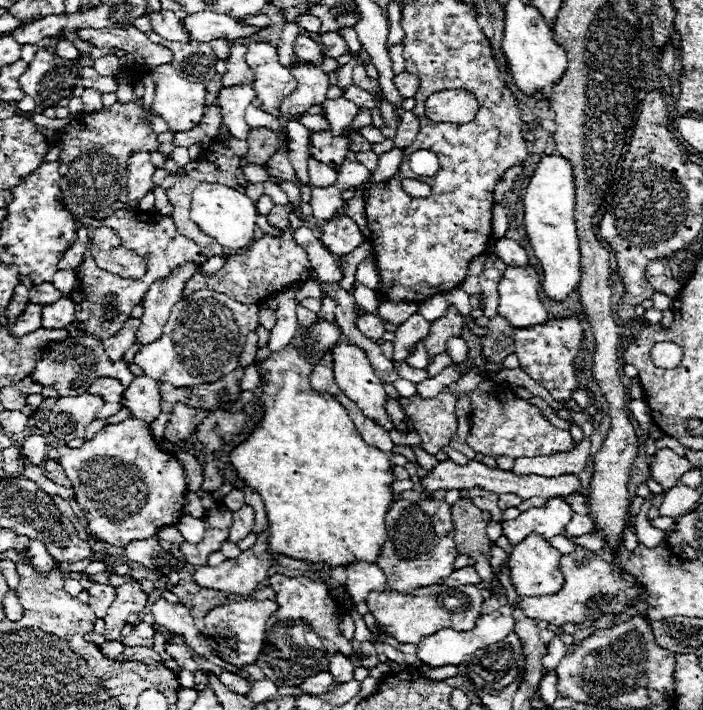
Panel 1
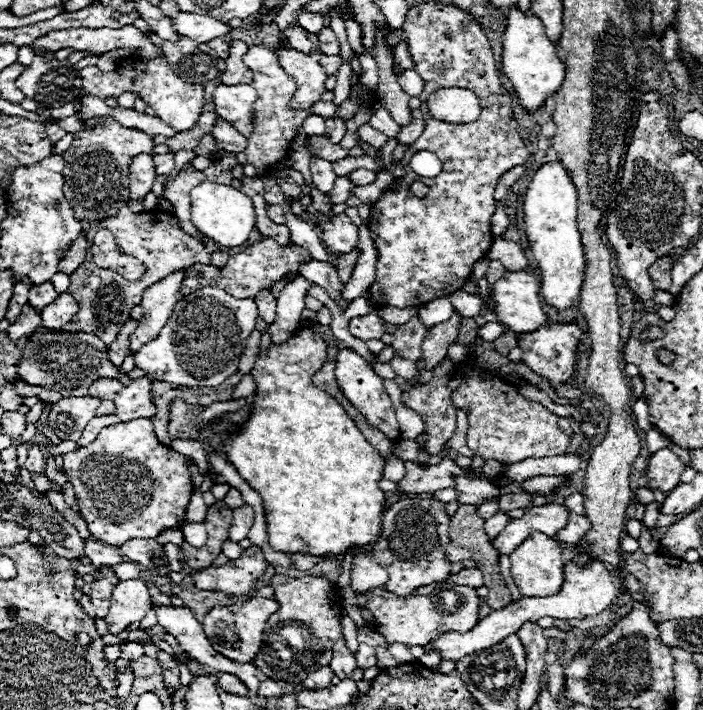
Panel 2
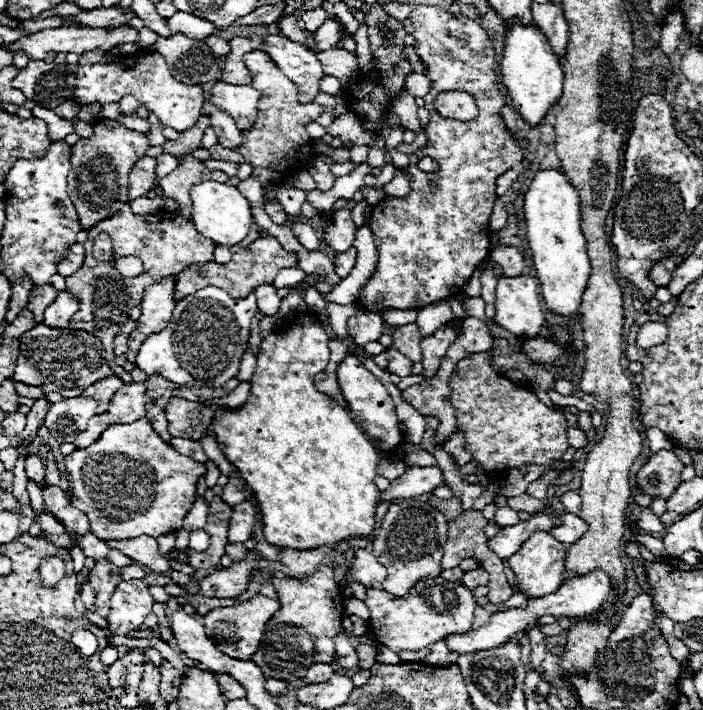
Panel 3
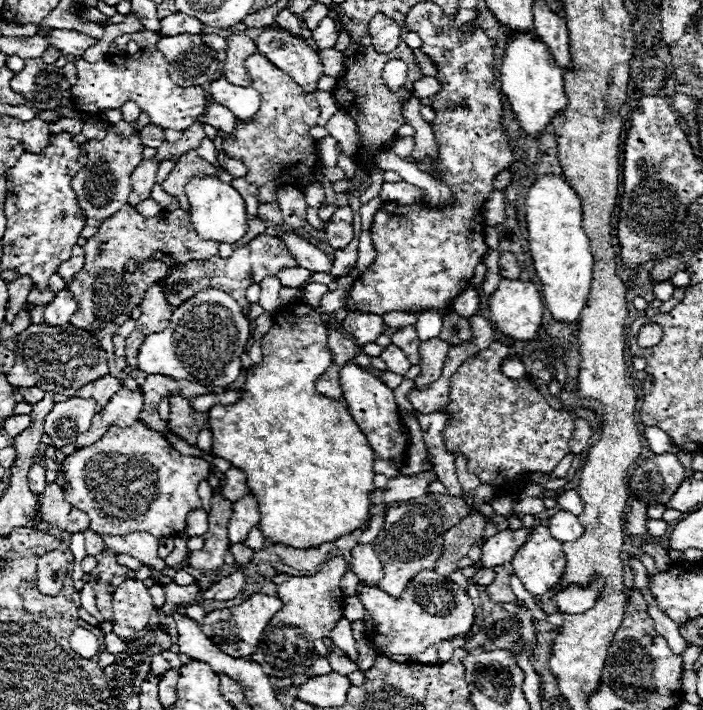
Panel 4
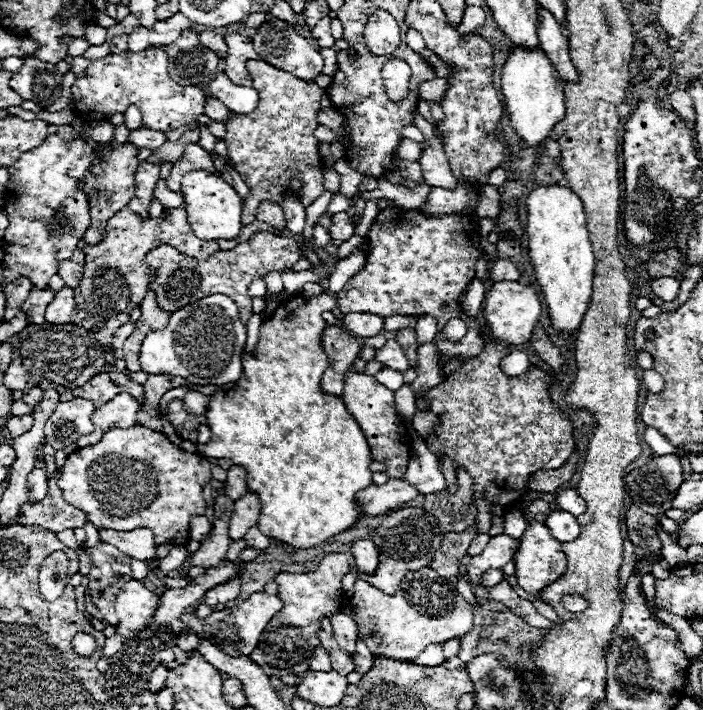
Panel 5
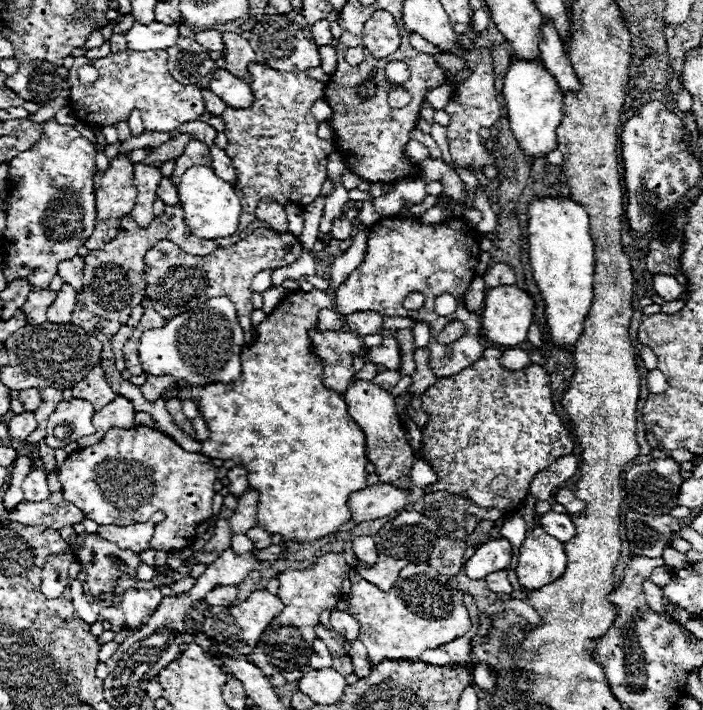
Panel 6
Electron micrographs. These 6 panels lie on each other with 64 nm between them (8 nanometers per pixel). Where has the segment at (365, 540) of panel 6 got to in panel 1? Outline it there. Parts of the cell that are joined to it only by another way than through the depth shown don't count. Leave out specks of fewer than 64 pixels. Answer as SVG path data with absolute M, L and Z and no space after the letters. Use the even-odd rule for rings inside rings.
M354 562L348 568L348 580L346 580L346 590L352 596L354 602L366 600L368 592L386 590L386 576L378 564L368 564L368 562Z

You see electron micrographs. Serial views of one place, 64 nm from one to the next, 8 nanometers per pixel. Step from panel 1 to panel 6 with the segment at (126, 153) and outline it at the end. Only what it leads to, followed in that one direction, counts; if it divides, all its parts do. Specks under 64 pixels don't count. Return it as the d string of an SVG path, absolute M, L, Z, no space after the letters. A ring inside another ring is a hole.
M126 154L114 158L106 172L96 172L96 176L94 176L94 188L96 188L96 230L84 244L88 250L104 248L112 238L118 236L120 218L128 216L132 212L134 204L136 204L136 188L134 188L132 180L134 180L132 164L126 160Z

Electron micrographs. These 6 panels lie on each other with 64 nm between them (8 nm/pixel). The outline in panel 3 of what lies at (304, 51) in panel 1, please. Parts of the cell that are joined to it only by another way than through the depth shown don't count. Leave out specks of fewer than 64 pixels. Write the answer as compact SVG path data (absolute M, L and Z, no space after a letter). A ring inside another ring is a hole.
M284 16L282 22L278 24L280 32L290 38L290 40L296 40L300 44L306 44L306 36L304 36L304 30L300 28L300 22L294 18L294 16Z

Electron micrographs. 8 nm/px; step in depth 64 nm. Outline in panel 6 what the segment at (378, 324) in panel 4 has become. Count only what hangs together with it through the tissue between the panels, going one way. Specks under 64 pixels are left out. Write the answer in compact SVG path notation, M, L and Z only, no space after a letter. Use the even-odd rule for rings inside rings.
M352 312L344 316L346 326L358 334L358 336L368 336L368 334L378 334L382 330L382 316L378 312Z

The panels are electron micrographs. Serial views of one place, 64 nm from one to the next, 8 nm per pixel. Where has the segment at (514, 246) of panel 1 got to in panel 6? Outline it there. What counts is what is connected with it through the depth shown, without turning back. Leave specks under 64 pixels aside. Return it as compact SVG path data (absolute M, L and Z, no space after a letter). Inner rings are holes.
M496 264L484 272L484 286L486 290L492 290L496 286L508 286L516 282L516 274L508 264Z

